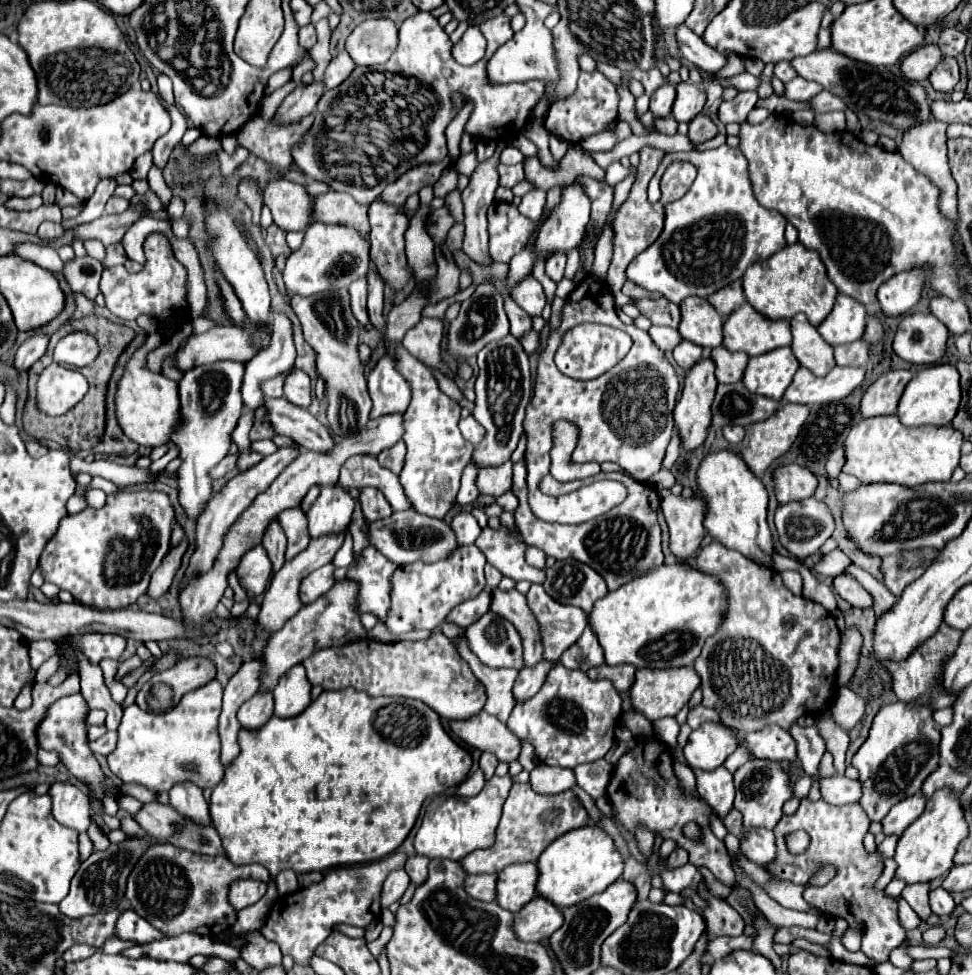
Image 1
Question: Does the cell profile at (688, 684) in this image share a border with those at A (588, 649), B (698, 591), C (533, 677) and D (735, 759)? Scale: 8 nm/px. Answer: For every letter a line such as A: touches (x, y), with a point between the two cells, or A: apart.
A: apart
B: touches (665, 668)
C: apart
D: apart

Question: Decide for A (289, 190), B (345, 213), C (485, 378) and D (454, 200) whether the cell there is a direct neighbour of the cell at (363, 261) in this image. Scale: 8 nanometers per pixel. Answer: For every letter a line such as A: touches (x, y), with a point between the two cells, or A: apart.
A: touches (310, 224)
B: touches (344, 225)
C: apart
D: apart

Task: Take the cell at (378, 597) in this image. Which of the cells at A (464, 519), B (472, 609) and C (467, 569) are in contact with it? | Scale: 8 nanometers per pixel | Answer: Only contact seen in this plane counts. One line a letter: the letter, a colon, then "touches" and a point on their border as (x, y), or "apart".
A: apart
B: apart
C: touches (390, 595)

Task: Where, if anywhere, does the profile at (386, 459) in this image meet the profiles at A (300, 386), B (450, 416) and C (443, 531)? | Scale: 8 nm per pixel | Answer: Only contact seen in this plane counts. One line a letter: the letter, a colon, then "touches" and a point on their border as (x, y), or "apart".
A: apart
B: touches (404, 457)
C: apart

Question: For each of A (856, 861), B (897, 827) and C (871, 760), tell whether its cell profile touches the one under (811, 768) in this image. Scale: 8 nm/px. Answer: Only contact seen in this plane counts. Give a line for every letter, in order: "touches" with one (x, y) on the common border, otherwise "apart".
A: touches (813, 800)
B: apart
C: apart

